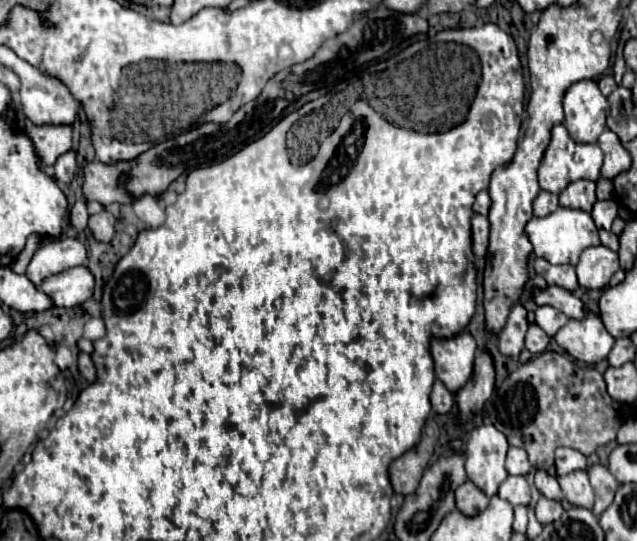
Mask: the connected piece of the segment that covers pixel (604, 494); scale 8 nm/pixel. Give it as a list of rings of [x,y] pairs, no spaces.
[[[596,463],[592,467],[588,467],[588,475],[590,475],[590,483],[592,483],[592,489],[596,493],[596,501],[594,501],[594,507],[592,507],[592,513],[596,517],[600,517],[600,513],[612,503],[614,499],[614,493],[618,489],[618,481],[612,477],[612,473],[608,471],[608,467]]]

